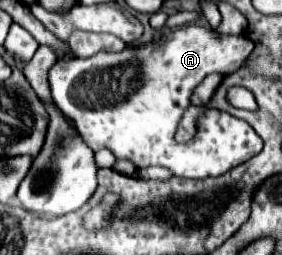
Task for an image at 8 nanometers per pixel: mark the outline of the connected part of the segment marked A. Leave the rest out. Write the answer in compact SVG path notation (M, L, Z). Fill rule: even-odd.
M184 26L160 36L158 40L140 46L126 46L122 52L116 54L98 52L90 58L60 58L48 72L50 90L58 108L78 126L78 132L92 150L98 152L102 148L108 148L116 154L116 158L128 158L138 168L164 166L180 178L217 177L254 158L262 150L262 138L254 132L254 128L248 122L230 116L228 112L212 108L206 110L198 120L198 134L190 142L176 143L174 134L178 122L182 120L182 114L192 104L190 96L194 88L212 72L226 74L238 70L252 50L254 42L246 36L226 36L200 26Z

